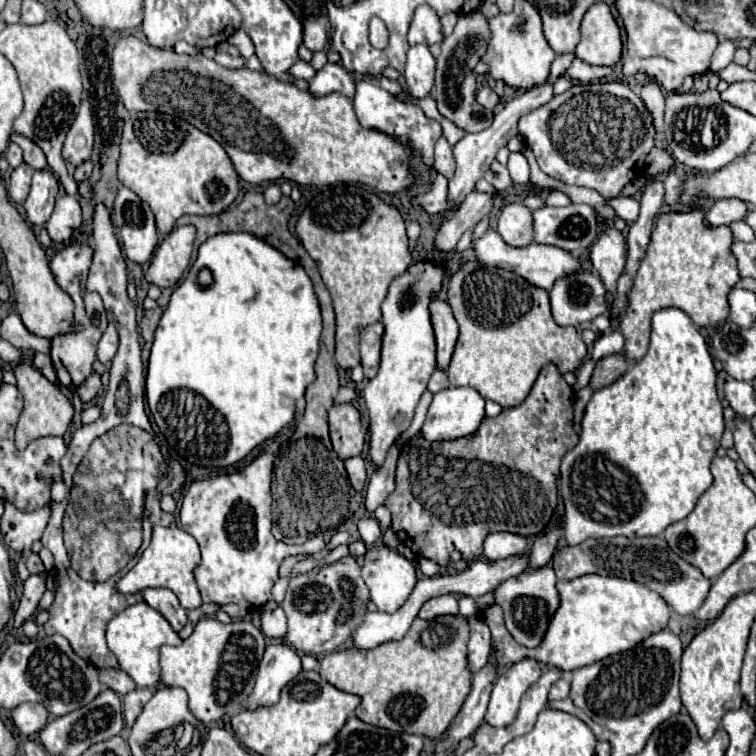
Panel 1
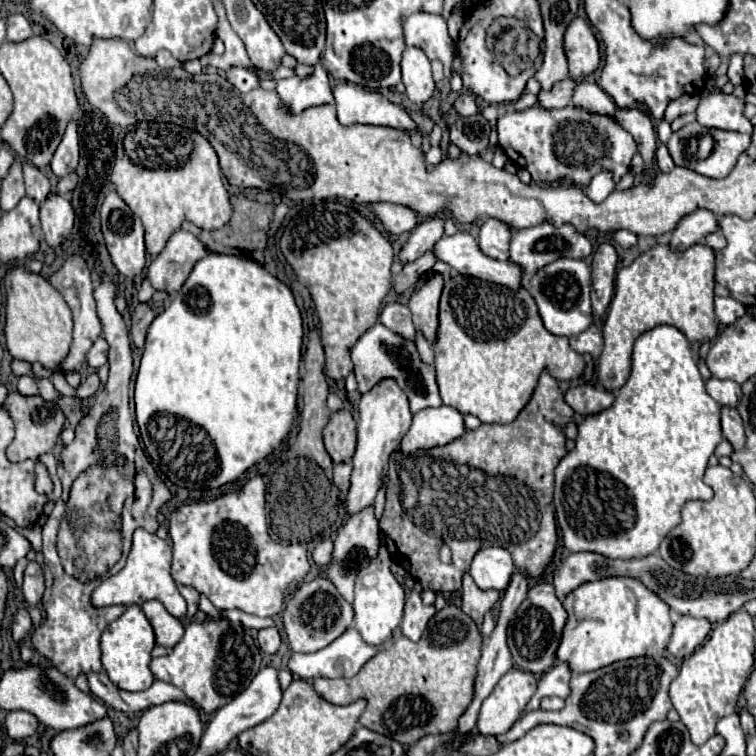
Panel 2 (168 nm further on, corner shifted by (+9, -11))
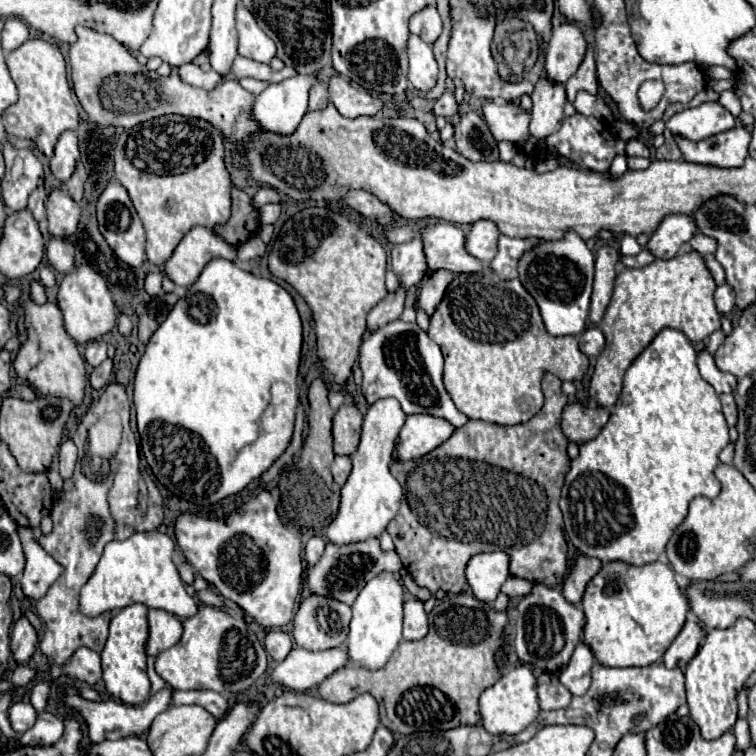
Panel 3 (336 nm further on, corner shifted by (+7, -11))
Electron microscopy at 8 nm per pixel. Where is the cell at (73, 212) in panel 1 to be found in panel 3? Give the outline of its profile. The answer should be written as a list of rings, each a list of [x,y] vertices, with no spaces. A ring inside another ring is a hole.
[[[62,188],[50,192],[46,200],[48,212],[48,232],[54,238],[72,236],[80,222],[80,206],[70,198],[70,194]]]

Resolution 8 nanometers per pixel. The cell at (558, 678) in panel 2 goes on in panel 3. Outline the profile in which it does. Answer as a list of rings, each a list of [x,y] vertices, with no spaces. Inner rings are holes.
[[[580,642],[568,662],[568,666],[560,672],[560,682],[574,694],[574,696],[582,696],[588,686],[590,686],[590,670],[594,664],[594,652]]]

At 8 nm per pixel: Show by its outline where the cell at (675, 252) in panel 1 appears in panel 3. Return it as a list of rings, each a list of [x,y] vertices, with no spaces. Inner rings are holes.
[[[694,250],[686,252],[686,254],[678,254],[678,256],[670,258],[670,260],[654,260],[652,264],[648,264],[644,268],[626,268],[622,274],[618,274],[614,294],[612,294],[612,302],[608,304],[602,322],[598,324],[598,328],[606,336],[606,348],[596,360],[596,368],[594,368],[590,388],[588,388],[590,398],[602,408],[612,408],[616,404],[618,396],[620,396],[622,378],[624,378],[626,368],[654,340],[654,336],[662,328],[682,330],[688,336],[690,342],[702,342],[714,330],[718,330],[720,328],[720,314],[718,314],[716,306],[714,306],[714,298],[712,298],[714,290],[716,290],[716,284],[714,284],[712,276],[710,276],[702,256],[698,252],[694,252]]]

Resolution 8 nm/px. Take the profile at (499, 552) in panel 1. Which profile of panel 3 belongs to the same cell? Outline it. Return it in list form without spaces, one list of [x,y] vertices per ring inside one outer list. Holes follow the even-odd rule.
[[[504,552],[476,554],[466,566],[466,580],[478,600],[492,602],[500,594],[502,584],[510,576],[508,556]]]

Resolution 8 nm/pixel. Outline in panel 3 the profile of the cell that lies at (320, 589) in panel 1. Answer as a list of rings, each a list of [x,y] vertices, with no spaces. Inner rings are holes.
[[[310,594],[300,602],[294,618],[294,640],[306,650],[338,648],[348,638],[352,610],[338,600]]]

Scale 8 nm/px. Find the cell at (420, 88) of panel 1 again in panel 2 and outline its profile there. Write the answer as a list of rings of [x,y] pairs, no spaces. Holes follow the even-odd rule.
[[[406,48],[402,54],[402,82],[410,102],[422,106],[434,92],[430,60],[420,48]]]

